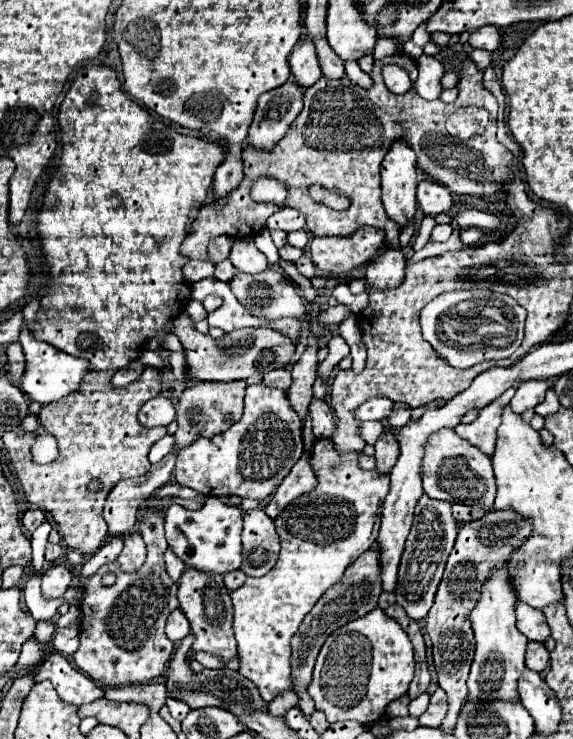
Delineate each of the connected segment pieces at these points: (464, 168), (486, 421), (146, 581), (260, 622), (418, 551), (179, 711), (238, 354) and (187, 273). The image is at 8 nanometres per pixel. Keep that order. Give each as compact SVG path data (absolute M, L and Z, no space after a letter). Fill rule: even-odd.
M404 53L374 63L374 71L370 73L374 85L370 91L352 85L346 77L338 81L322 77L316 85L306 89L302 113L296 117L294 125L274 151L264 153L244 147L244 165L250 165L254 173L256 167L262 167L262 173L270 173L270 179L282 181L292 197L288 205L306 215L308 231L314 235L350 235L358 227L372 225L386 231L386 243L390 247L400 247L400 225L386 215L384 205L380 203L380 163L386 155L386 137L388 147L394 139L406 137L418 155L418 169L430 175L436 183L450 187L450 191L456 195L494 199L506 193L512 153L496 141L498 103L492 93L484 89L482 71L478 65L472 59L462 61L458 96L454 103L444 103L424 101L416 89L408 89L402 95L392 93L382 79L382 65L386 63L402 67L412 81L416 79L416 63ZM460 107L468 107L468 113L454 113ZM464 121L466 137L462 135L462 139L446 139L446 131L464 133ZM312 183L318 183L332 193L350 197L350 207L346 211L332 211L330 207L312 201L308 195L308 187Z
M516 387L506 389L506 393L502 393L502 397L494 399L490 405L480 409L480 415L474 423L470 423L470 425L460 423L460 425L454 427L454 431L462 439L476 445L482 453L492 455L494 453L494 443L496 443L496 429L498 429L500 417L502 417L502 409L510 403L510 399L514 397L514 391L516 391Z
M146 509L140 523L140 535L146 541L146 563L134 571L120 571L118 563L108 563L86 581L86 595L80 605L84 617L80 623L80 647L74 653L76 667L100 685L134 685L150 683L164 675L172 655L172 641L164 633L168 615L178 607L178 585L164 569L164 515L158 509ZM114 573L114 585L102 585L102 575Z
M332 439L316 441L312 465L320 483L312 493L294 499L274 519L282 543L274 569L264 577L246 579L246 585L230 591L236 613L234 635L238 641L238 673L256 683L266 703L278 693L294 687L290 673L290 639L298 631L302 617L306 617L316 601L342 579L354 559L372 547L374 523L382 513L390 477L378 471L362 471L356 461L358 453L340 455Z
M422 495L414 511L412 529L406 539L406 547L398 571L398 585L396 585L396 603L406 609L408 617L420 621L428 615L436 595L436 587L442 579L446 559L456 539L456 531L458 531L458 523L452 517L452 505Z
M168 697L168 699L166 699L166 705L168 705L172 717L178 719L178 721L182 721L182 719L188 715L188 711L190 711L190 707L188 707L184 701L178 701L176 697Z
M182 313L172 321L172 331L180 337L188 361L188 375L200 381L236 381L248 379L254 373L268 373L278 367L288 367L292 355L296 353L296 343L282 331L268 327L246 327L226 333L220 341L210 335L202 335L194 329L190 317Z
M188 261L182 271L184 271L184 279L188 283L196 283L200 279L212 277L214 275L214 265L210 261Z

